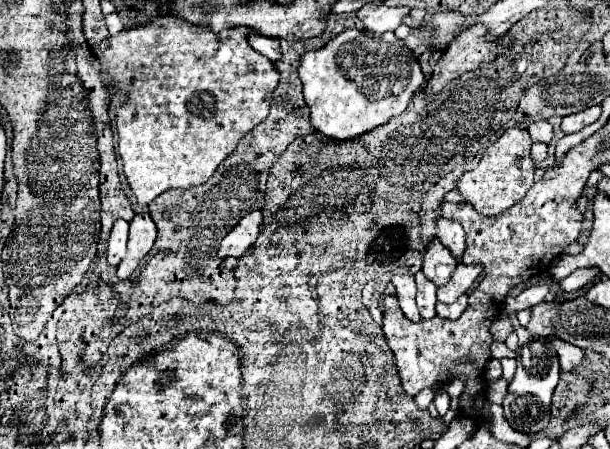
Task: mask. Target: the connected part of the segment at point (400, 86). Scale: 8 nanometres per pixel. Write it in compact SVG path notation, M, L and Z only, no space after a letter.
M346 30L334 40L330 40L324 48L316 52L306 52L300 58L298 76L304 88L304 100L310 108L310 124L320 134L332 140L352 140L374 130L380 124L386 124L392 116L398 116L406 110L410 98L422 88L424 74L410 52L410 48L394 36L394 32L368 32L368 30Z

